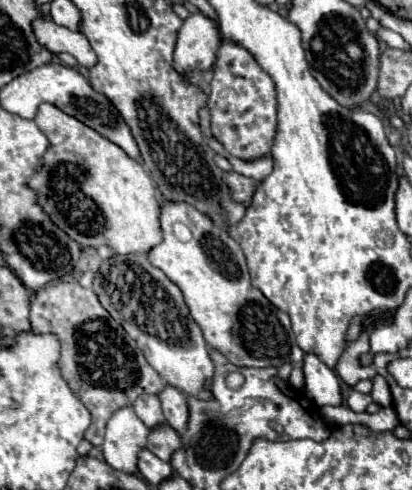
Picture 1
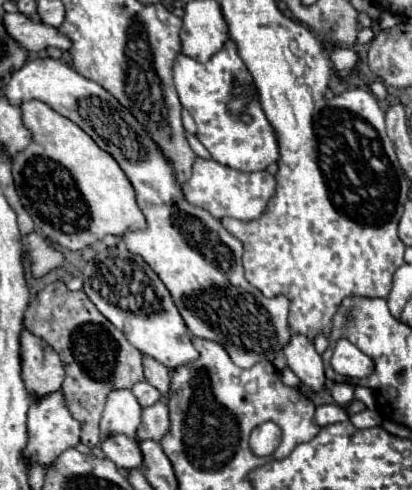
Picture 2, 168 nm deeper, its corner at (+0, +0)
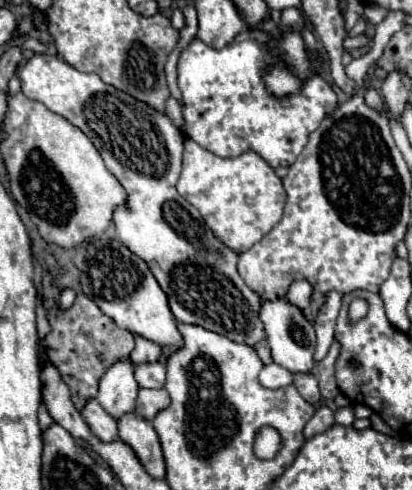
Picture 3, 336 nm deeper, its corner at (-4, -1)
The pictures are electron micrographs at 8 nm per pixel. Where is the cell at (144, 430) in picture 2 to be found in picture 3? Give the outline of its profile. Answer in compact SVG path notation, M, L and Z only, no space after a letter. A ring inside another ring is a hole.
M140 389L136 401L136 413L146 421L152 421L158 411L170 405L170 397L166 389Z

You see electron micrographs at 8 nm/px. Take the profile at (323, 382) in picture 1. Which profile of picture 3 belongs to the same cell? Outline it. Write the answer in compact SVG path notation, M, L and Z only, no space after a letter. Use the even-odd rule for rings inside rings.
M284 299L276 301L266 301L262 305L262 323L266 325L266 335L268 335L268 345L272 349L272 359L274 363L282 365L284 369L292 373L308 373L314 369L314 349L316 349L316 335L312 323L308 323L302 315L302 311Z

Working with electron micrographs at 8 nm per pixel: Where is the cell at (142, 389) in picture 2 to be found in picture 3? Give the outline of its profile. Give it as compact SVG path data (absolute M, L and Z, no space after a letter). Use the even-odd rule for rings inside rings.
M164 363L136 365L134 375L142 389L162 389L166 381L166 365Z

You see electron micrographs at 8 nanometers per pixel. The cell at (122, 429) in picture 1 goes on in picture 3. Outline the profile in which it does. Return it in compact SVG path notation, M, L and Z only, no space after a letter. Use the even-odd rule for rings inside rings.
M118 361L112 365L100 381L100 391L96 401L112 419L122 419L136 411L138 383L134 379L134 367L128 361Z

